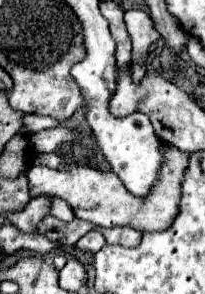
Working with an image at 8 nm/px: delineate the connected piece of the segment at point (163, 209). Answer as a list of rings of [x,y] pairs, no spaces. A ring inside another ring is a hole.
[[[163,146],[163,154],[167,162],[163,164],[159,182],[155,184],[155,190],[147,196],[147,200],[135,198],[125,190],[125,186],[119,182],[119,178],[113,172],[95,170],[91,166],[81,164],[69,164],[65,170],[53,170],[47,166],[31,166],[27,170],[29,178],[29,190],[31,196],[49,196],[49,198],[61,198],[67,204],[71,204],[77,218],[87,220],[95,226],[113,228],[113,226],[131,226],[135,230],[163,230],[175,220],[175,212],[179,208],[179,182],[183,176],[183,170],[187,166],[187,154],[181,150],[175,150],[173,146]]]

